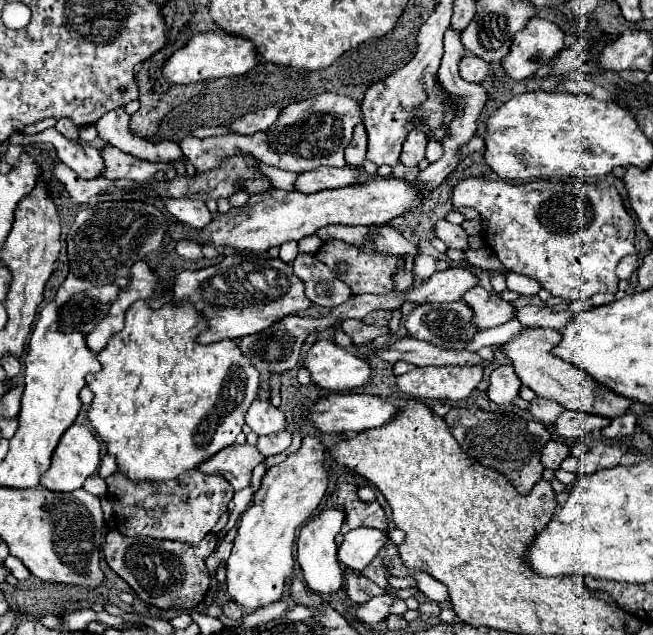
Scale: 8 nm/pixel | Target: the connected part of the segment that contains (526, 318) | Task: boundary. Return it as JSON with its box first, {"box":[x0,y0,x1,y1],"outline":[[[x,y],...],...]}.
{"box":[518,307,572,329],"outline":[[[522,307],[518,309],[518,321],[524,327],[550,327],[550,329],[562,329],[568,321],[572,321],[572,311],[560,311],[554,313],[548,307]]]}

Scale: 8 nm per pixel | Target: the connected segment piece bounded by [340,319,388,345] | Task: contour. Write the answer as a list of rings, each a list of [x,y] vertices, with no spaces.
[[[346,319],[340,325],[340,331],[344,331],[354,341],[354,345],[360,345],[360,343],[368,343],[380,335],[386,335],[388,327],[374,327],[374,325],[364,325],[360,319]]]

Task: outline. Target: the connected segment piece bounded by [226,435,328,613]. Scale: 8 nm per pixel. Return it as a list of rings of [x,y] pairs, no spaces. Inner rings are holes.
[[[306,435],[296,453],[266,471],[260,489],[254,493],[252,505],[242,513],[238,537],[228,557],[226,583],[230,597],[246,613],[276,603],[282,597],[286,577],[294,567],[292,549],[298,529],[318,511],[328,489],[324,451],[326,447],[316,437]]]

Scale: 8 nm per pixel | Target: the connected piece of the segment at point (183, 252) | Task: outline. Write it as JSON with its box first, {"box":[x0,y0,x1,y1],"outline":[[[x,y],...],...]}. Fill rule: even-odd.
{"box":[176,239,202,261],"outline":[[[180,239],[178,245],[176,245],[176,251],[178,251],[180,257],[184,257],[188,261],[194,261],[194,259],[202,257],[200,243],[196,243],[196,239]]]}

